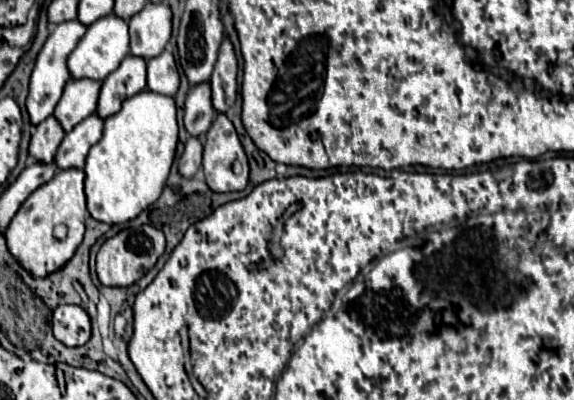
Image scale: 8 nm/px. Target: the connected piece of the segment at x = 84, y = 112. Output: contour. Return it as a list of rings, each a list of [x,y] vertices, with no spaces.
[[[78,79],[70,81],[64,87],[64,95],[54,109],[54,117],[62,125],[64,131],[72,131],[80,121],[96,111],[100,83],[92,79]]]

